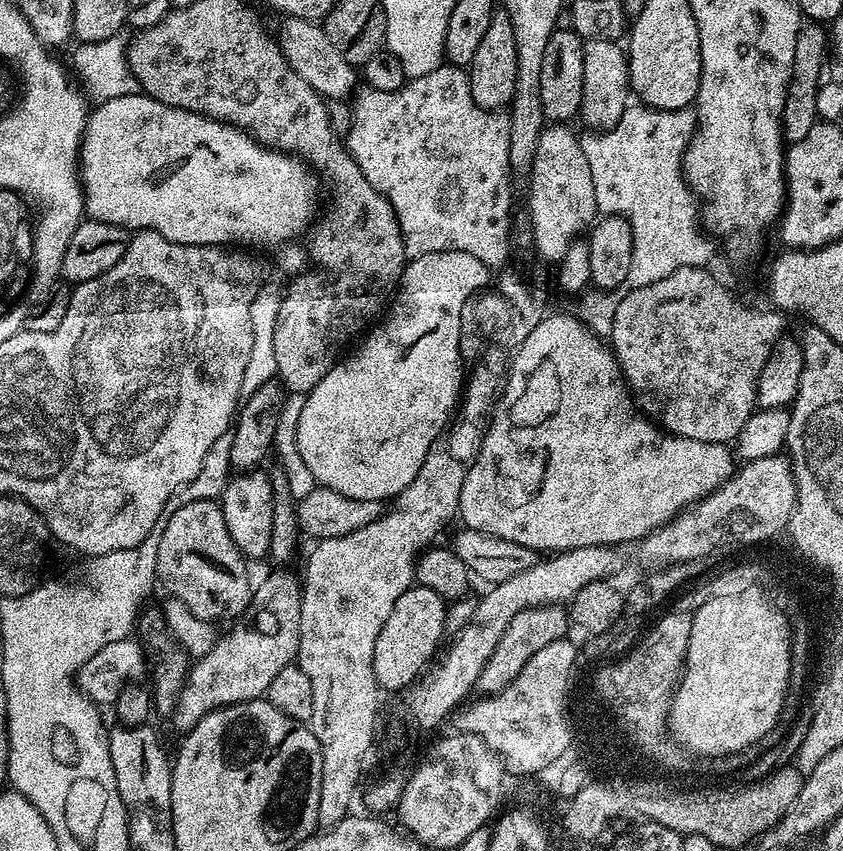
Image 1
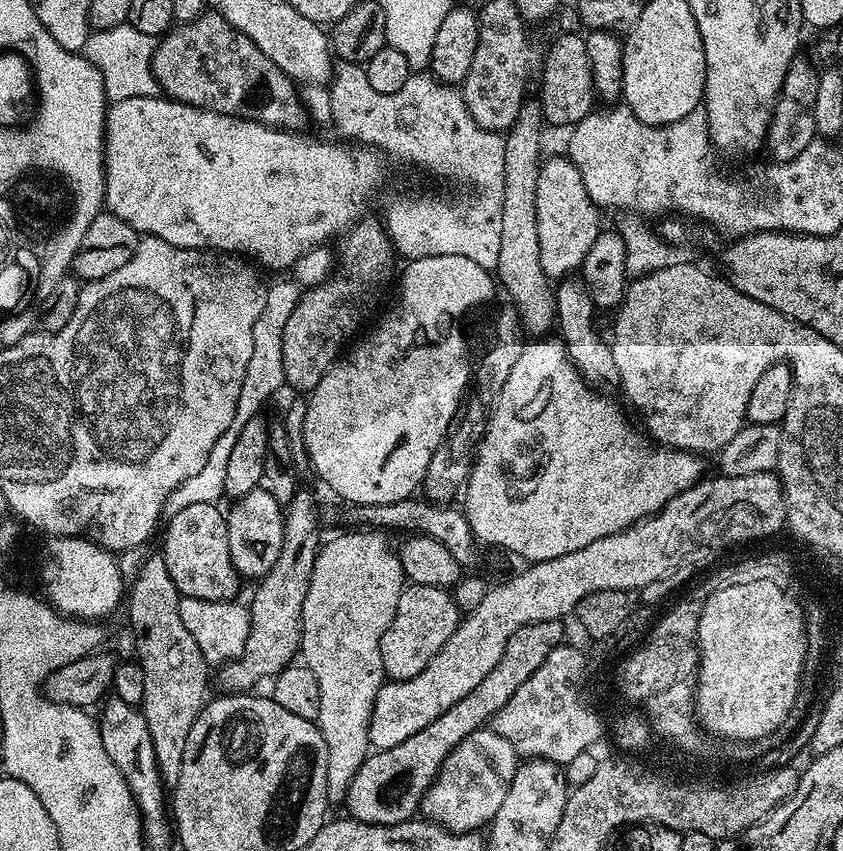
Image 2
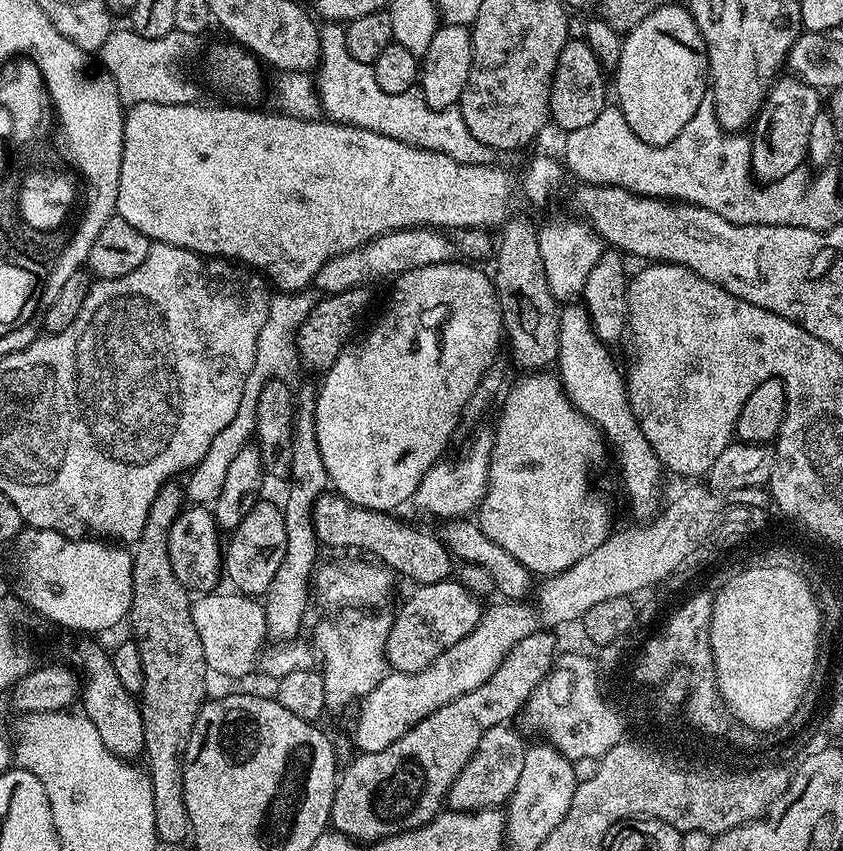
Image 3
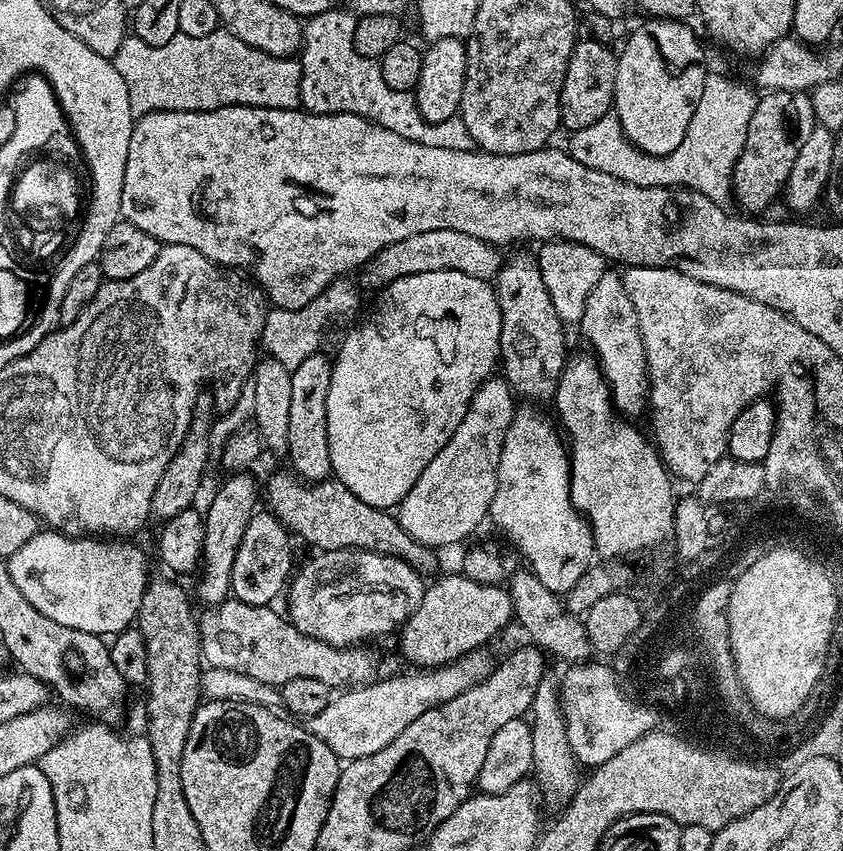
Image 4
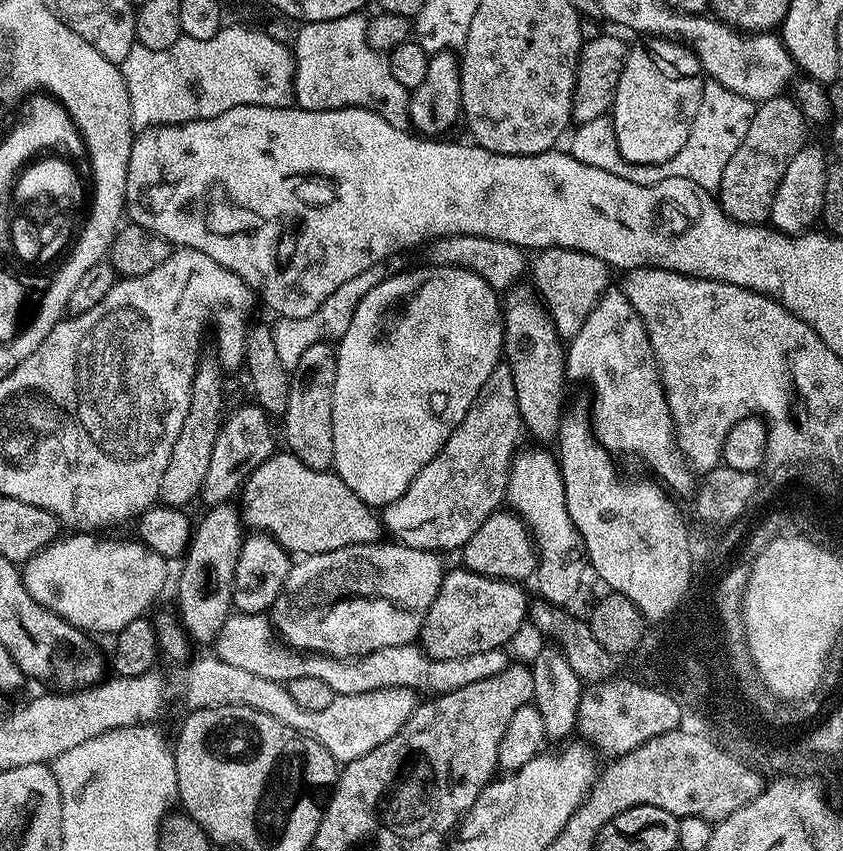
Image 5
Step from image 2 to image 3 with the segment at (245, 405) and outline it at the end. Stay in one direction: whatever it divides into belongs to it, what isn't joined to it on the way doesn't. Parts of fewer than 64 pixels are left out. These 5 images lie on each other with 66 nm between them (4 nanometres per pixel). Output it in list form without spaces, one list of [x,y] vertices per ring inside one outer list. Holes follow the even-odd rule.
[[[305,290],[296,293],[275,293],[268,302],[265,325],[258,334],[257,349],[255,350],[254,367],[246,376],[242,386],[241,401],[233,421],[225,430],[210,442],[210,447],[203,455],[202,462],[189,473],[189,480],[185,481],[185,497],[196,506],[208,506],[215,503],[222,492],[223,480],[226,479],[227,467],[234,460],[238,450],[246,444],[255,433],[256,407],[262,388],[268,381],[281,379],[296,360],[296,334],[301,323],[309,313],[316,308],[317,295],[313,291]]]

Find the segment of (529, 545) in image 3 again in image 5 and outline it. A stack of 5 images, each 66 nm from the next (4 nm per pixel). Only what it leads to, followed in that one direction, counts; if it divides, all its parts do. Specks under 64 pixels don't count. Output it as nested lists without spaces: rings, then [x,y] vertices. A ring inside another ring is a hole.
[[[544,446],[536,448],[521,447],[509,466],[506,504],[517,516],[524,519],[524,524],[532,533],[538,549],[538,567],[534,585],[540,591],[539,597],[555,606],[568,606],[568,603],[580,592],[580,583],[586,572],[586,557],[582,534],[570,522],[566,510],[566,494],[562,490],[560,461],[547,452]]]

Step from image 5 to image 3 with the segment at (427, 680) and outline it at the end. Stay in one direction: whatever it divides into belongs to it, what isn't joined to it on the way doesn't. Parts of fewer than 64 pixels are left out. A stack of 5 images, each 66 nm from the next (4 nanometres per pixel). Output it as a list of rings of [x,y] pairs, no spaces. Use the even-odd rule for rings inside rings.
[[[213,590],[200,594],[192,601],[194,630],[202,638],[202,650],[206,654],[209,673],[220,676],[248,676],[252,667],[259,662],[273,678],[294,674],[294,670],[306,670],[317,663],[318,657],[311,645],[297,638],[277,643],[276,648],[264,652],[264,640],[269,639],[268,623],[264,613],[264,604],[259,599],[241,596],[235,590],[220,592]]]

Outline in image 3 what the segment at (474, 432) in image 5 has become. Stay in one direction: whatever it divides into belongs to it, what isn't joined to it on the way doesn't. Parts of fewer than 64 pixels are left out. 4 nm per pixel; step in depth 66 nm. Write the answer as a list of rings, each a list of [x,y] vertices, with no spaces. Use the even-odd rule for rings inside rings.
[[[491,429],[482,430],[475,434],[470,444],[455,460],[445,459],[435,464],[423,476],[414,497],[414,504],[430,515],[442,518],[441,520],[463,519],[475,513],[488,488],[494,440],[495,435]]]

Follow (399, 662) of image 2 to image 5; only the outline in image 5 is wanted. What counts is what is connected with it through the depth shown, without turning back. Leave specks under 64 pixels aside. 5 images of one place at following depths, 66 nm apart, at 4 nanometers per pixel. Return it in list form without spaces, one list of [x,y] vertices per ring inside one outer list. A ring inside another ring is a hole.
[[[457,566],[456,569],[445,571],[444,581],[438,590],[438,594],[434,598],[434,602],[430,606],[430,610],[424,619],[424,625],[418,637],[419,647],[424,649],[426,655],[432,657],[434,660],[458,660],[470,654],[482,654],[486,650],[494,650],[495,648],[504,648],[507,645],[507,640],[512,640],[516,636],[516,631],[519,630],[523,624],[529,619],[530,599],[524,593],[525,585],[515,580],[499,580],[498,578],[486,578],[482,574],[474,574],[470,569],[463,566]]]

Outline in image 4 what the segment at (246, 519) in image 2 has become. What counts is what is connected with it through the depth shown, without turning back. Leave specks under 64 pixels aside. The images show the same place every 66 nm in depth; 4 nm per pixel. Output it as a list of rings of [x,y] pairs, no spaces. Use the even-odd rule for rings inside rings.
[[[257,511],[246,526],[246,534],[242,534],[242,542],[234,554],[234,570],[232,571],[231,595],[238,602],[246,602],[250,606],[271,605],[276,595],[285,591],[294,572],[292,564],[292,540],[289,529],[284,527],[278,517],[271,511]]]

